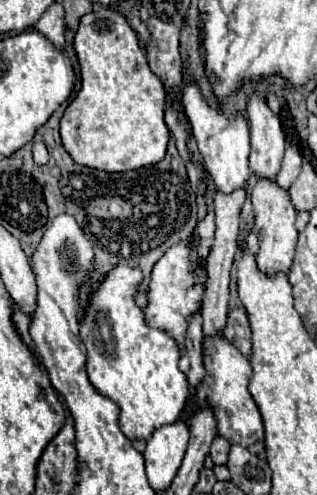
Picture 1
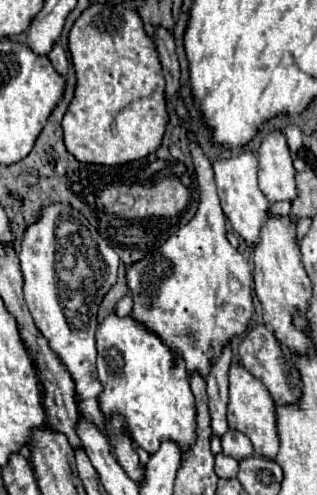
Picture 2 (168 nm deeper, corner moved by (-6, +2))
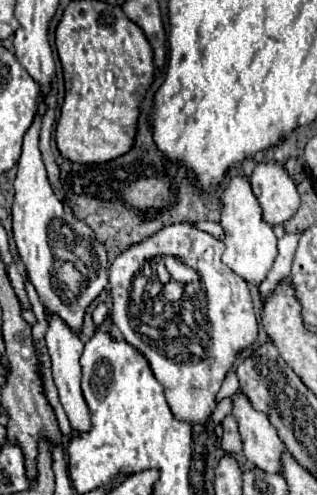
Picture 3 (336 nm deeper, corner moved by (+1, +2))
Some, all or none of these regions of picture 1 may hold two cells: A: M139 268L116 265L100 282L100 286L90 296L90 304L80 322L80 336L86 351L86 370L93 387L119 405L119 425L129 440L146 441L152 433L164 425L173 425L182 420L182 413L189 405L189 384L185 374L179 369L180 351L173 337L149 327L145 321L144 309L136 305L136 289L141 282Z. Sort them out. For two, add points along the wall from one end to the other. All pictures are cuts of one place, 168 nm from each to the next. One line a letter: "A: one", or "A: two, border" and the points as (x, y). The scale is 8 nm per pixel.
A: one

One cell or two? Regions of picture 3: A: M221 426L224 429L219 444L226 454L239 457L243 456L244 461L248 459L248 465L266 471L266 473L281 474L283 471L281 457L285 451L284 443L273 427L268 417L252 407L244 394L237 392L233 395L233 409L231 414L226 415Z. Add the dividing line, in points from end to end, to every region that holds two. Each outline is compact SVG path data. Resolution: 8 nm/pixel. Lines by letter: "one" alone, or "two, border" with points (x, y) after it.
A: two, border (232, 414), (237, 423), (242, 443), (242, 454)

